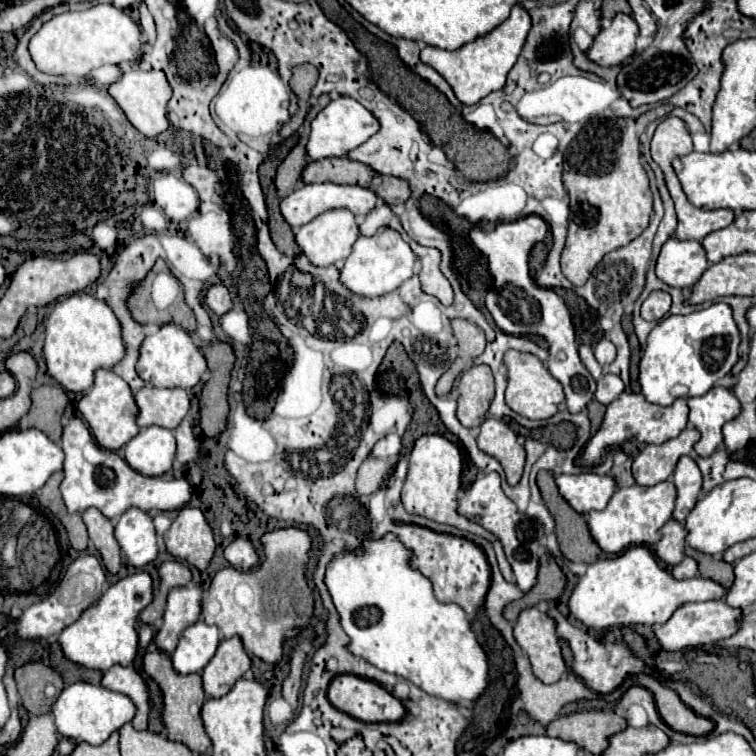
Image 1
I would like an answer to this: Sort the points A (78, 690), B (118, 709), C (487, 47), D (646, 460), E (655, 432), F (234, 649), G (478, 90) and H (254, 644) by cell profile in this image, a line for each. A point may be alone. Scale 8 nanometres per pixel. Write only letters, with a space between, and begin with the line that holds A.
A B
C G
D
E
F
H

